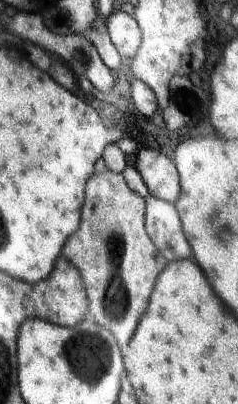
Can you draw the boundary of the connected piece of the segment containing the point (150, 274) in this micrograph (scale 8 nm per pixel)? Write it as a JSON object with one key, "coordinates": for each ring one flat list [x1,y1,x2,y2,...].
{"coordinates":[[109,169,103,173,95,173,87,181,79,227,71,234,62,251,62,256,80,271,79,275,82,277,87,294,88,313,98,324,112,331,119,345,123,345,123,341,131,341,141,315,147,311,149,295,153,291,157,276,169,262,147,235,145,214,145,200,129,189,123,174,113,173]]}

